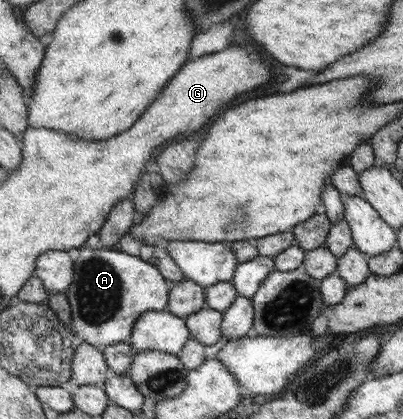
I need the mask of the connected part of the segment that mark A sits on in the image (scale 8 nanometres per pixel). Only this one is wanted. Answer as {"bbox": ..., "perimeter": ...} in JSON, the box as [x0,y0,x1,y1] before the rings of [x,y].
{"bbox":[64,245,207,348],"perimeter":[[[85,245],[80,247],[79,257],[75,264],[73,284],[69,291],[64,292],[71,306],[70,328],[77,334],[81,342],[103,348],[110,344],[129,343],[132,339],[133,328],[137,320],[146,311],[164,311],[178,317],[187,317],[207,307],[206,289],[192,280],[171,284],[166,280],[157,265],[142,260],[141,257],[131,256],[122,250],[92,249]]]}

